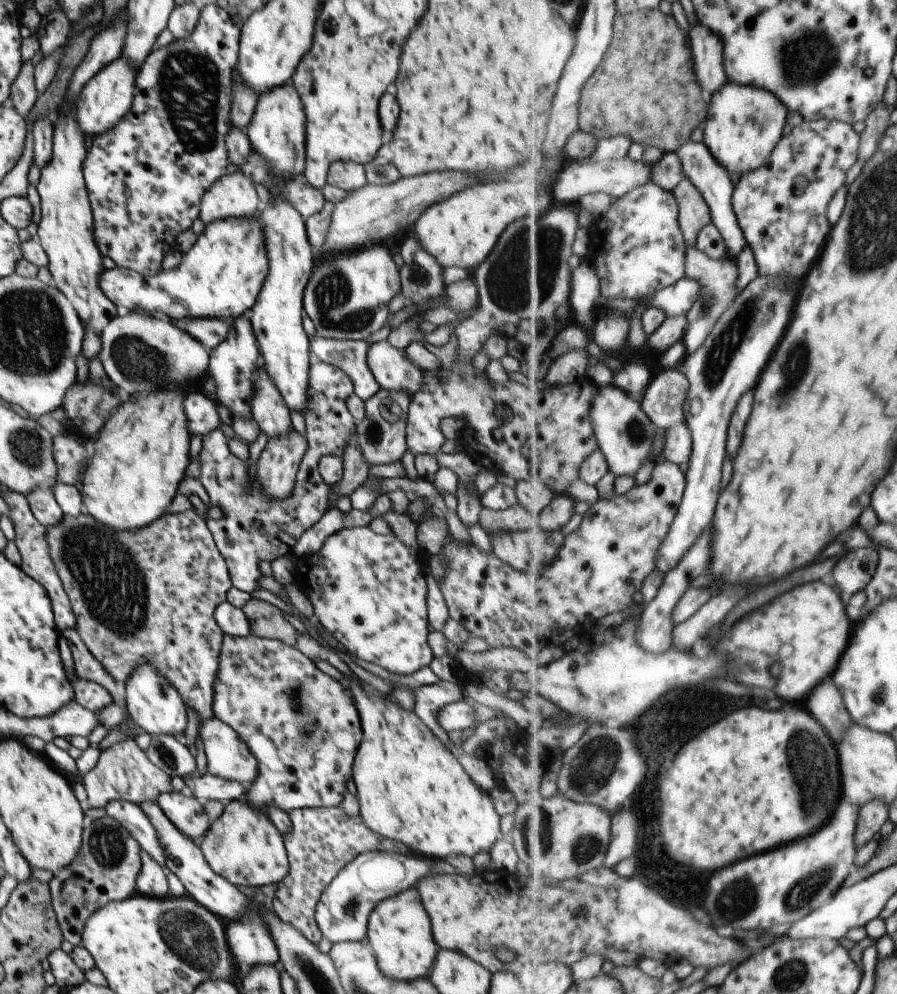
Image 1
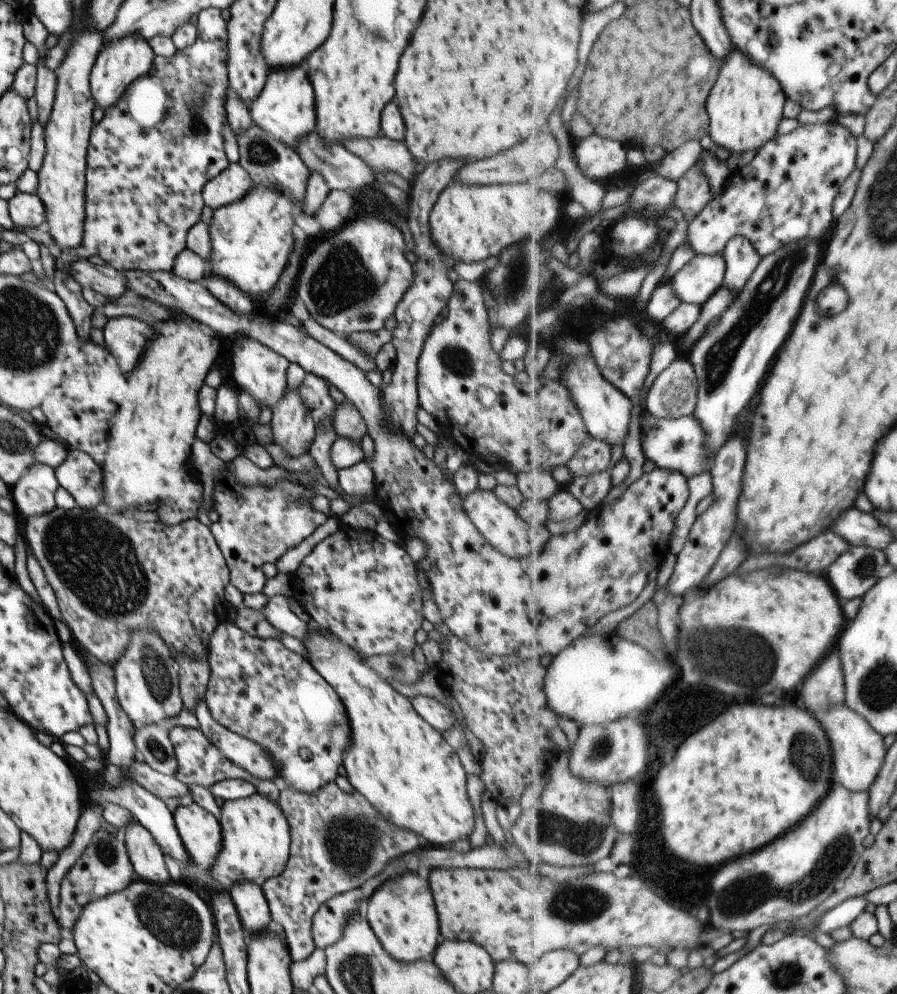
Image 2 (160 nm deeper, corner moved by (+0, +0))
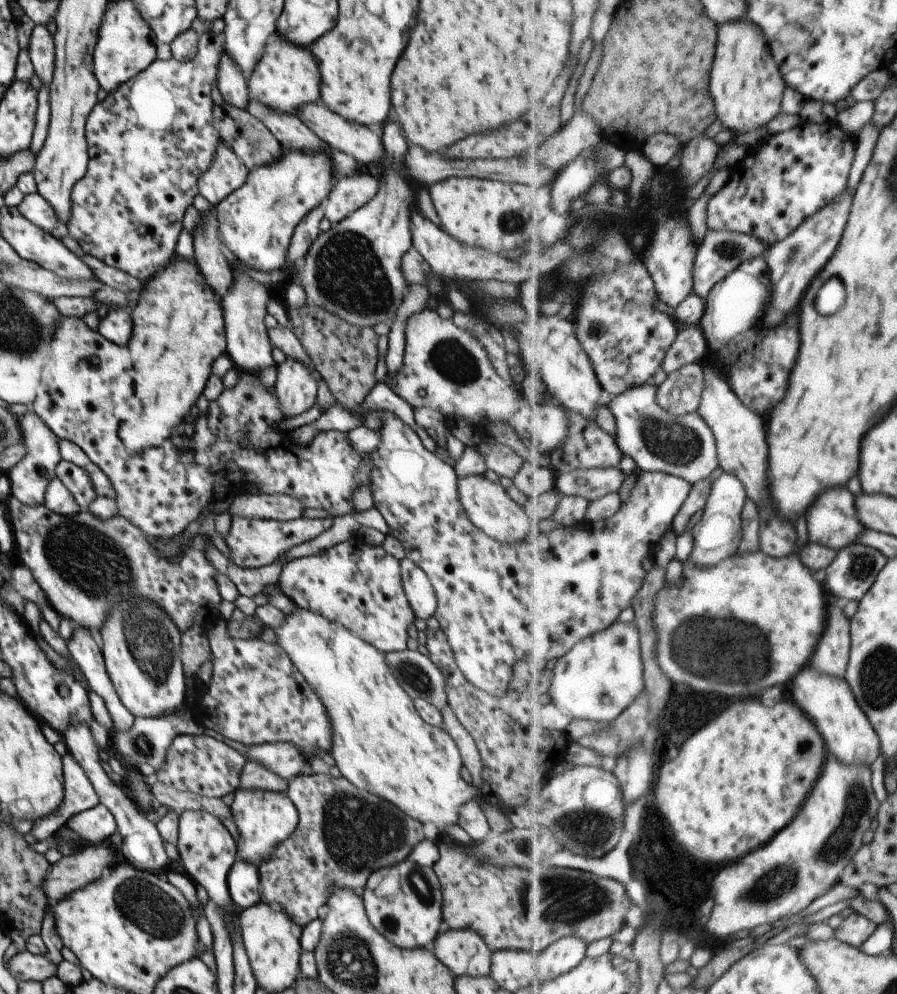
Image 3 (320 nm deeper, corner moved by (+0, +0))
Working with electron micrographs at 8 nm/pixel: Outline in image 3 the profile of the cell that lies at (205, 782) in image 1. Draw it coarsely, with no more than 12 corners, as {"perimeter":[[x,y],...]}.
{"perimeter":[[257,762],[241,769],[237,789],[288,793],[288,782]]}

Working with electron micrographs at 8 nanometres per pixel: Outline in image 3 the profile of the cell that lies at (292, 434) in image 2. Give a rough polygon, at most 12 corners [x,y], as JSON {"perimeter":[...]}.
{"perimeter":[[286,356],[276,365],[274,391],[287,416],[316,400],[312,370]]}

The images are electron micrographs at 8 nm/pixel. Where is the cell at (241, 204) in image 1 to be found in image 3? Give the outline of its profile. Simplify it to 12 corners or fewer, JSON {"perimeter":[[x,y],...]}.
{"perimeter":[[220,140],[197,177],[215,206],[245,182],[246,166]]}

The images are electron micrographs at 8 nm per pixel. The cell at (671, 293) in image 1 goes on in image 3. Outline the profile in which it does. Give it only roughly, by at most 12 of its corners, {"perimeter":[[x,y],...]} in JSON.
{"perimeter":[[709,229],[693,266],[693,293],[707,298],[744,262],[772,244]]}

